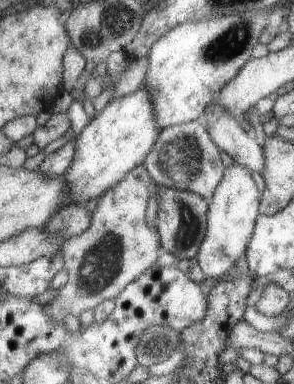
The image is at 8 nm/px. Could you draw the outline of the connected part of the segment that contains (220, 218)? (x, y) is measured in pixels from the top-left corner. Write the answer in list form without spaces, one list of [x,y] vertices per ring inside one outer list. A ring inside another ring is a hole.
[[[234,163],[225,170],[223,181],[210,198],[209,228],[196,257],[199,267],[208,278],[220,278],[230,272],[238,259],[246,255],[261,214],[262,197],[263,191],[258,189],[249,169]]]

